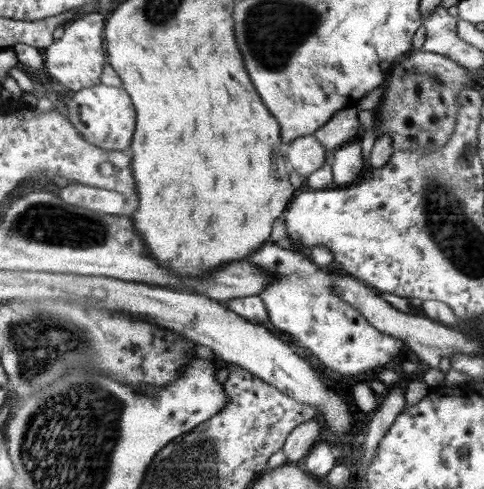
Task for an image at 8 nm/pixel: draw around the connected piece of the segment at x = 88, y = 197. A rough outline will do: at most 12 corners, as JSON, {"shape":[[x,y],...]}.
{"shape":[[69,184],[64,202],[113,215],[124,212],[116,190]]}

